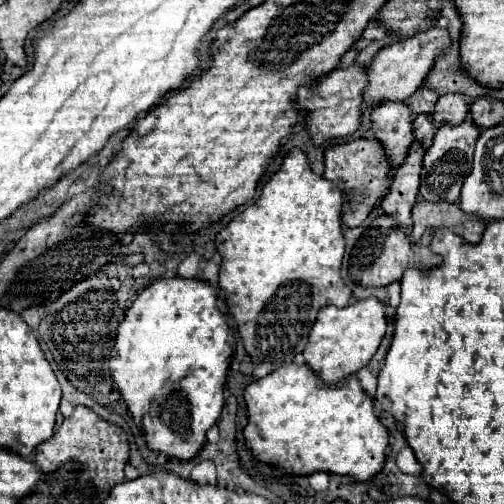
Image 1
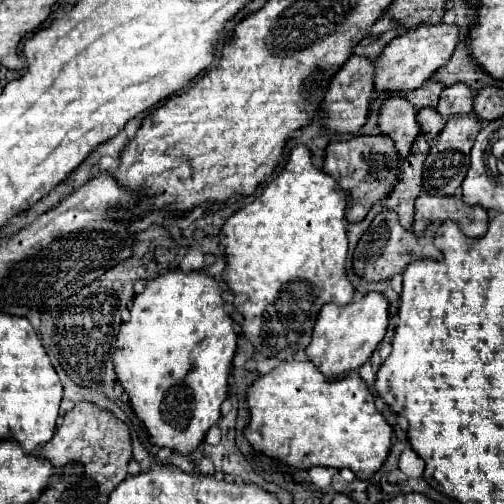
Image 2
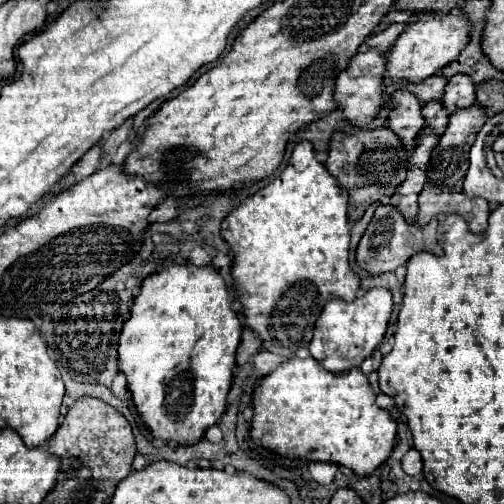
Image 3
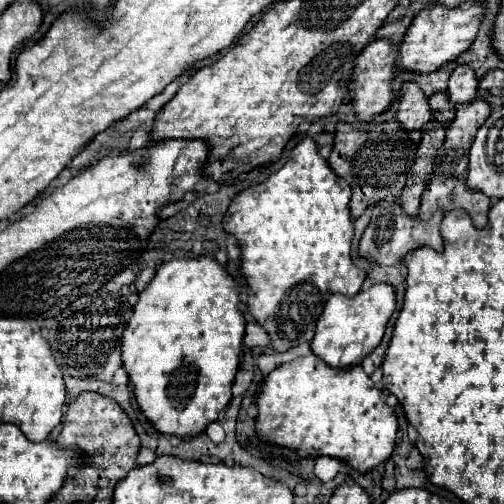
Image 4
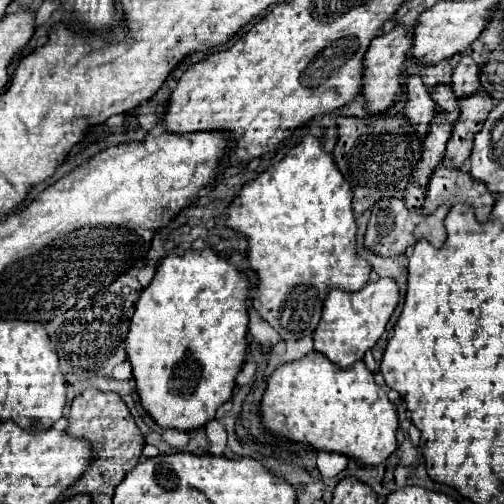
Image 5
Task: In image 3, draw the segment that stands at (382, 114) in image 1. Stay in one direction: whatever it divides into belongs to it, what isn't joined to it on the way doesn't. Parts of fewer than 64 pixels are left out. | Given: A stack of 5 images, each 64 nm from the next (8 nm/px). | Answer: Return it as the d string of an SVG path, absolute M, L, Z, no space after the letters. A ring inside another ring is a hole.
M396 90L392 94L386 126L390 126L396 132L396 136L400 136L400 140L406 148L412 148L416 134L424 126L424 118L420 112L422 112L422 104L410 92Z

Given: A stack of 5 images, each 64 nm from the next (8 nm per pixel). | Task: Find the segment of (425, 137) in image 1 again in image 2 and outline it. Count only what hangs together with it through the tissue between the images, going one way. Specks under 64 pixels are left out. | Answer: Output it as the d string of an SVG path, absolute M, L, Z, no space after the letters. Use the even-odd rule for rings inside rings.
M422 108L418 112L418 124L420 124L420 132L432 144L436 140L436 136L440 134L440 130L444 128L444 118L438 116L434 108Z

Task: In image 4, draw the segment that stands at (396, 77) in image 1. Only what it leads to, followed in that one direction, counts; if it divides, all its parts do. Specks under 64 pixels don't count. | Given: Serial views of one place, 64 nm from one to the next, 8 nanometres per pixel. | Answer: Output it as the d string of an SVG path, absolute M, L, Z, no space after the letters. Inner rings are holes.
M468 4L468 6L452 8L452 10L448 10L446 6L424 8L414 18L404 40L400 42L400 64L396 64L398 70L430 74L430 72L442 68L446 62L456 60L476 38L482 14L484 14L482 4Z

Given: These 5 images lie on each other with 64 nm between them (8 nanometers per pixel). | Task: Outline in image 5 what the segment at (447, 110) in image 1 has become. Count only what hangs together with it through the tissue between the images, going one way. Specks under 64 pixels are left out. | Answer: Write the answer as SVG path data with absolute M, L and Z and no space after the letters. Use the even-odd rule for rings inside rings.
M464 56L452 74L452 92L456 98L472 96L480 90L480 68L474 64L472 58Z

